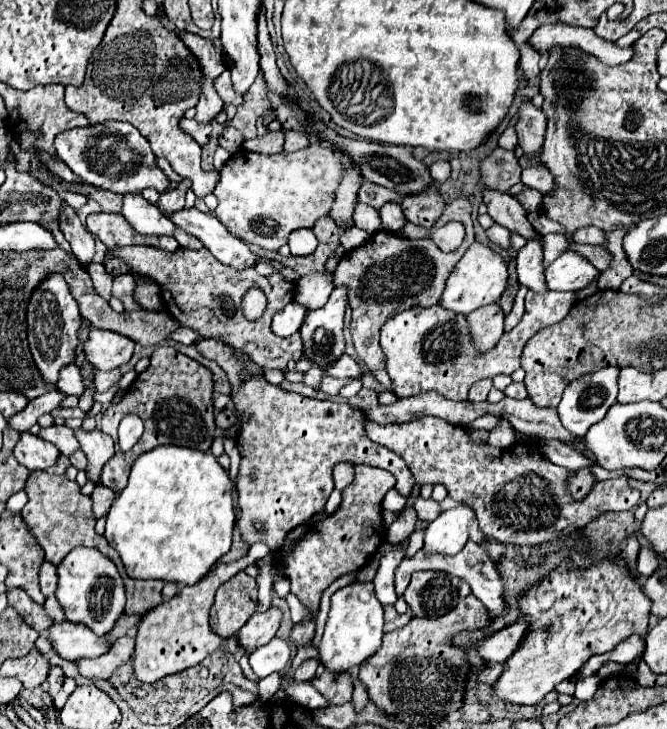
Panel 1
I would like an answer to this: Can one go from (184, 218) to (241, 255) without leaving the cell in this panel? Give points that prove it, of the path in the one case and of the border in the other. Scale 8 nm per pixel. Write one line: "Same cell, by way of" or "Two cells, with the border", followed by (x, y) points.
Same cell, by way of (209, 227)

